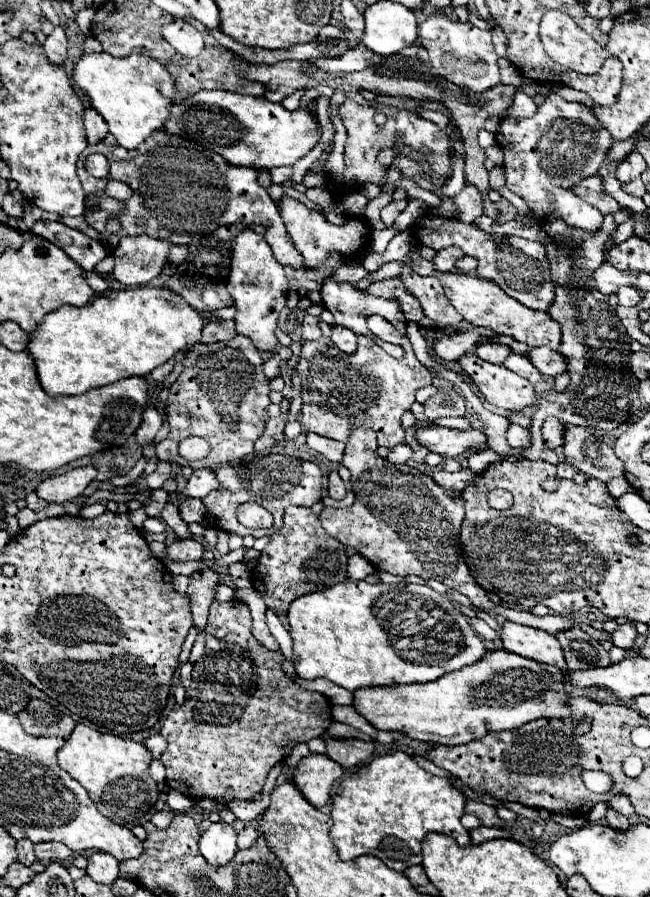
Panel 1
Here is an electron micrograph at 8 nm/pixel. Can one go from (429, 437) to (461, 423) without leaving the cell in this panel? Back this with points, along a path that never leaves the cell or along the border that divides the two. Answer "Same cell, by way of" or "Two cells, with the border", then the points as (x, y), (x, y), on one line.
Two cells, with the border (430, 424), (434, 426), (440, 426), (441, 428), (451, 428), (451, 430), (463, 431), (470, 430), (475, 427)

